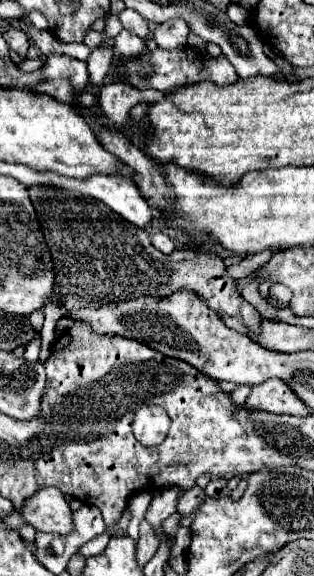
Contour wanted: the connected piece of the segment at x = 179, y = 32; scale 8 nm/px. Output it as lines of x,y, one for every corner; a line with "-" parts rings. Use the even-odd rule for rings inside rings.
169,19
157,25
157,29
153,31
153,39
163,49
175,49
179,45
185,45
187,35
189,35
189,27
183,19

